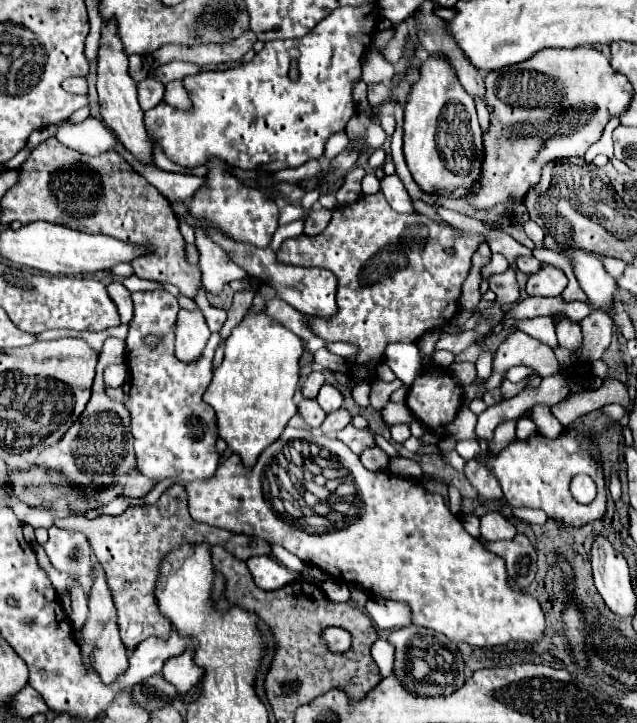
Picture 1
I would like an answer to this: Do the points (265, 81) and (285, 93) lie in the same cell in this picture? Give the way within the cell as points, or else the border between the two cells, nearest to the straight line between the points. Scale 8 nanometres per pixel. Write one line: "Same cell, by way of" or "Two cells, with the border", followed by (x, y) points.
Same cell, by way of (277, 104), (285, 97)

